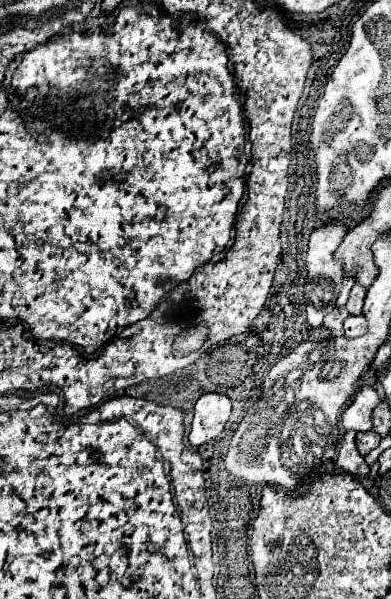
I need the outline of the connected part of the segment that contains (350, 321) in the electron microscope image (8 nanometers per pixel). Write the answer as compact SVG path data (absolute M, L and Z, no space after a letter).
M348 316L344 320L344 336L346 338L358 338L366 334L366 318L364 316Z

